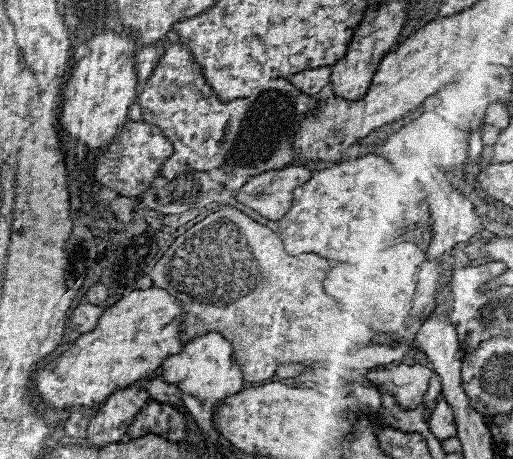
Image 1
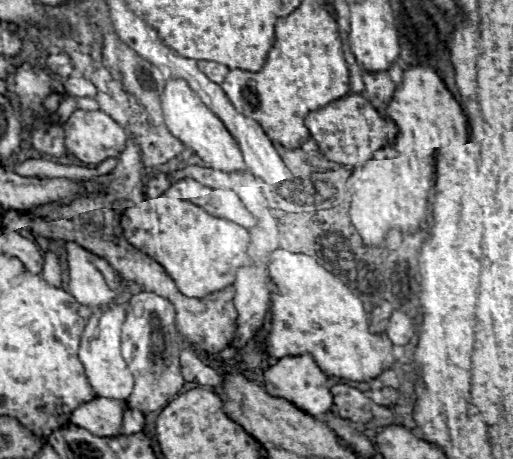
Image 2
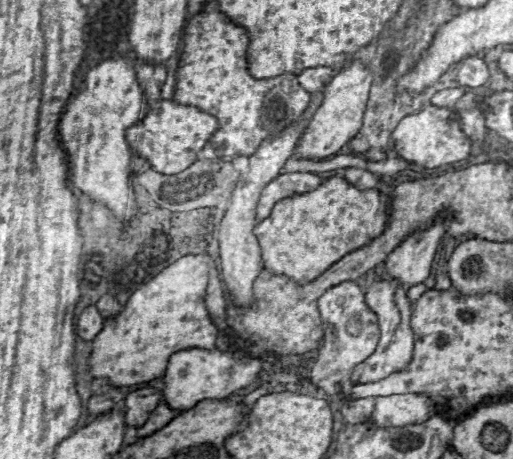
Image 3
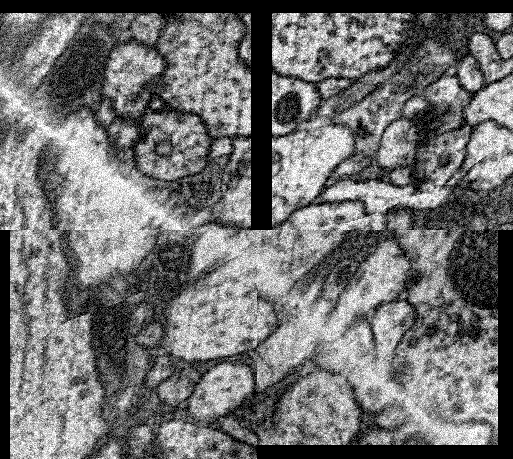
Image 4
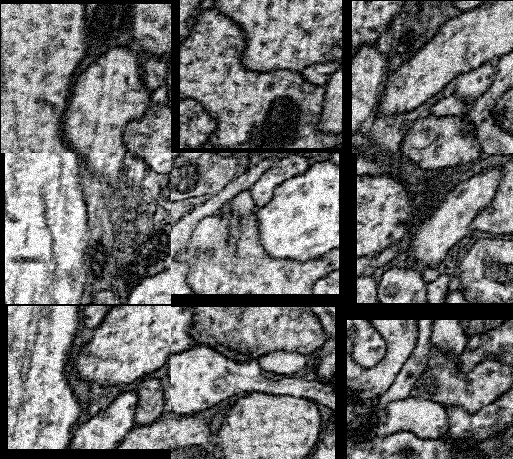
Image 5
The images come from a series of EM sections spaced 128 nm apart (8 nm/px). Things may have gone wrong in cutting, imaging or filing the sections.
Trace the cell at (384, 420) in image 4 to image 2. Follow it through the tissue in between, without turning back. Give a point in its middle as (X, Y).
(133, 420)

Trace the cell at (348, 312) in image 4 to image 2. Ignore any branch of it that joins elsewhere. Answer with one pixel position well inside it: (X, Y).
(92, 283)

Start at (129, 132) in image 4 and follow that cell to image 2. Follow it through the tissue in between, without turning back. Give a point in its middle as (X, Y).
(378, 89)

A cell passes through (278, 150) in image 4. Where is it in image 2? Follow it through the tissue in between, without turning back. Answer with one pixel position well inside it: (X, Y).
(192, 123)

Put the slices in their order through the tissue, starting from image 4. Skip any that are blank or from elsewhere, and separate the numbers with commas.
4, 2, 3, 5, 1

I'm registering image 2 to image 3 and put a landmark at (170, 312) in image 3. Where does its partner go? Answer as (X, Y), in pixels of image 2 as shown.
(326, 316)

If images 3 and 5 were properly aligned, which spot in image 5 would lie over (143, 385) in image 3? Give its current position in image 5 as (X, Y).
(151, 375)

